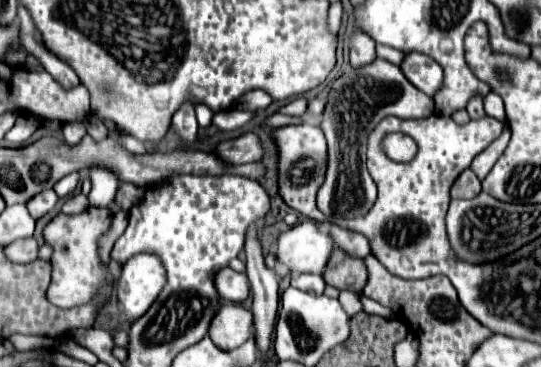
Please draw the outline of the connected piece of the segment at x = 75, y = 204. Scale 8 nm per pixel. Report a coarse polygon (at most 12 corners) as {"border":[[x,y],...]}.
{"border":[[72,194],[62,212],[78,214],[88,208],[88,196]]}

